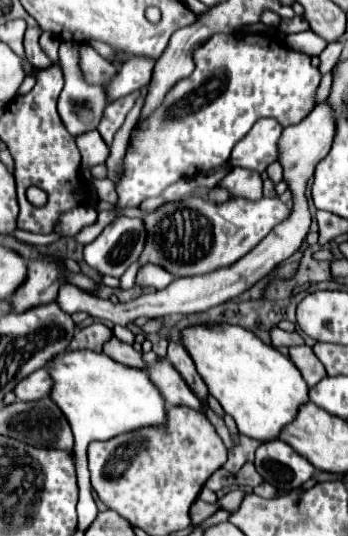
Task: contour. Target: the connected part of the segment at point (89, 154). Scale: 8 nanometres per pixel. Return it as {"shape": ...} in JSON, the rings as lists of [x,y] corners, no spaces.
{"shape":[[[89,131],[77,137],[77,147],[81,151],[81,175],[91,181],[91,167],[107,161],[109,145],[101,139],[99,131]]]}

